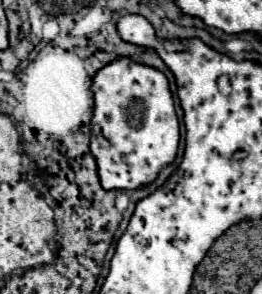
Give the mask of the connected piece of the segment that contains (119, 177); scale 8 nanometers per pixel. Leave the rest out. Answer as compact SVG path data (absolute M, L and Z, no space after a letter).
M120 57L96 73L92 93L94 117L90 151L98 165L102 189L126 191L152 183L162 167L174 163L180 143L180 123L168 79L158 69Z

